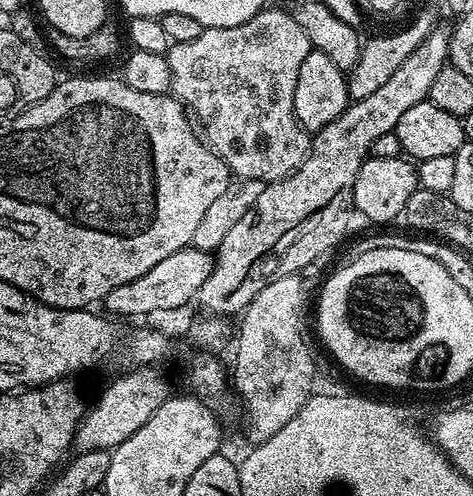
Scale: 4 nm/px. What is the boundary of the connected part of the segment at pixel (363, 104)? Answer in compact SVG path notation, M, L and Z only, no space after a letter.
M436 26L431 32L426 35L424 42L420 42L420 46L416 46L416 50L412 50L412 54L408 58L404 58L404 63L396 70L396 74L392 74L392 78L388 78L388 82L384 82L384 86L380 86L380 90L376 90L376 94L368 94L368 98L363 100L355 100L340 114L340 118L336 118L332 122L328 122L328 126L324 126L319 132L313 133L310 141L310 152L306 156L304 163L299 166L297 170L290 176L284 177L282 180L276 180L267 183L263 187L260 198L256 198L256 202L252 206L252 210L248 210L248 214L244 214L244 218L240 218L240 222L236 222L236 226L232 226L228 238L224 238L224 242L219 246L216 257L214 259L214 269L212 274L208 276L208 282L204 282L204 286L200 286L196 297L196 304L199 304L206 314L213 314L223 318L230 318L230 315L241 314L246 311L246 307L252 302L252 298L256 298L256 294L260 294L260 290L264 290L264 286L268 286L268 282L276 282L276 278L284 278L285 276L292 276L301 273L301 268L309 266L313 260L318 260L325 254L329 248L334 248L346 236L346 231L350 228L350 212L352 216L352 209L354 208L354 183L356 182L356 174L360 174L360 166L370 156L370 147L372 142L376 142L376 138L380 138L380 134L388 134L394 130L396 122L400 122L400 117L411 106L416 106L416 102L427 99L432 90L432 81L436 79L436 74L440 74L442 68L447 67L450 58L450 33L449 27L442 28Z

